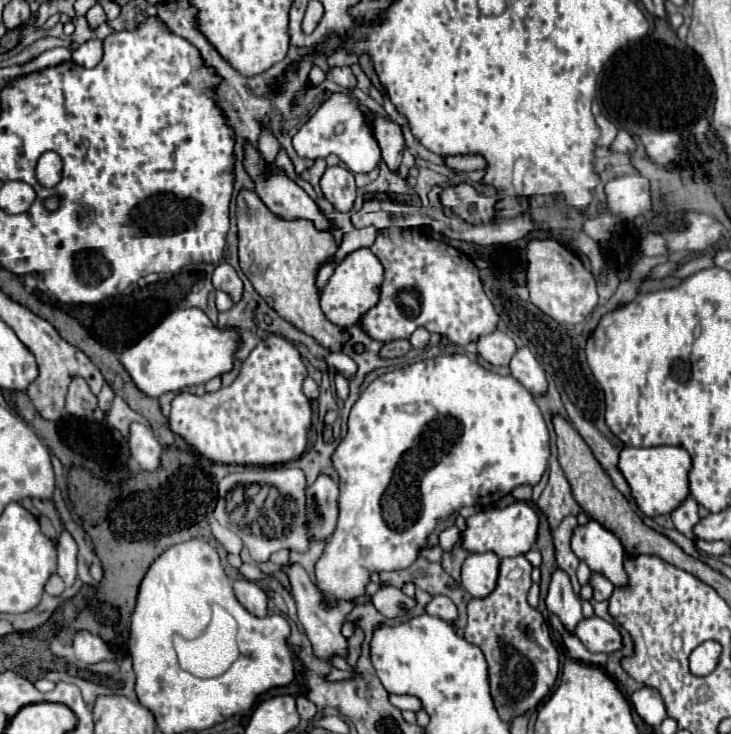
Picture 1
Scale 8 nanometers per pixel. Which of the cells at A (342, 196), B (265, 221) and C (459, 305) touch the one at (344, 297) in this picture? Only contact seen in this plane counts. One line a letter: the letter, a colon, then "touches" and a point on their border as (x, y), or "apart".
A: apart
B: touches (325, 315)
C: touches (380, 284)

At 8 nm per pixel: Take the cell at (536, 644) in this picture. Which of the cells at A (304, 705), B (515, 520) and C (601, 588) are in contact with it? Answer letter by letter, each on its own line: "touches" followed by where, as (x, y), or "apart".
A: apart
B: touches (513, 556)
C: apart

